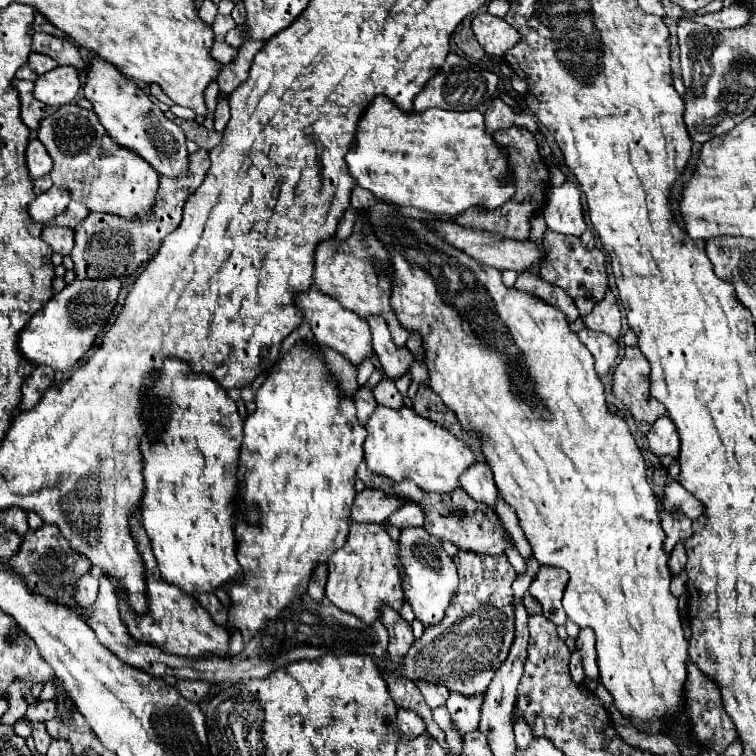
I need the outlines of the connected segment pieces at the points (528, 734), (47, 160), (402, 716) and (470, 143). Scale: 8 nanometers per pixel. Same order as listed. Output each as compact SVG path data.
M517 716L517 718L515 718L515 742L517 742L517 746L519 746L519 748L527 746L527 744L531 742L531 738L533 738L531 726L525 722L523 716Z
M33 136L29 140L29 146L27 146L27 168L29 168L29 176L35 180L35 178L41 178L45 174L51 172L51 156L47 154L45 146Z
M399 708L399 712L397 712L397 728L399 728L401 740L411 740L411 738L417 738L419 734L425 732L425 722L415 712Z
M377 96L359 118L355 140L351 152L345 156L345 162L355 182L361 188L371 190L377 200L397 206L415 206L423 212L449 218L471 206L499 208L503 202L507 202L507 198L513 196L513 184L501 184L503 178L509 176L505 152L499 150L493 136L485 132L481 112L447 112L441 108L403 112L387 96Z

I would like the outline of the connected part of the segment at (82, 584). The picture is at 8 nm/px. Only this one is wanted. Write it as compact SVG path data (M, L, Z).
M89 572L89 574L85 574L85 576L77 582L75 602L77 602L81 608L83 608L83 606L91 606L91 604L97 600L97 590L99 590L97 578L99 578L99 572Z

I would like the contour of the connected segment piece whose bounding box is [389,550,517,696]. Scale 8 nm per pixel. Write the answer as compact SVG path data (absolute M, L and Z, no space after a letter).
M459 550L453 558L459 570L459 588L453 594L451 606L435 626L429 626L419 640L413 642L407 656L389 668L401 678L419 682L443 684L451 692L463 696L483 694L491 678L483 678L485 672L493 674L507 658L507 650L513 642L513 606L511 606L511 582L515 580L515 568L505 554L483 556L469 550Z

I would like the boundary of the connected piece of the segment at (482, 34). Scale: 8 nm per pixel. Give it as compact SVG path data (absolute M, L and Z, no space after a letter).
M481 12L473 18L471 28L473 28L479 44L493 58L503 58L505 52L519 42L519 34L515 28L511 28L503 18L495 18L485 12Z

